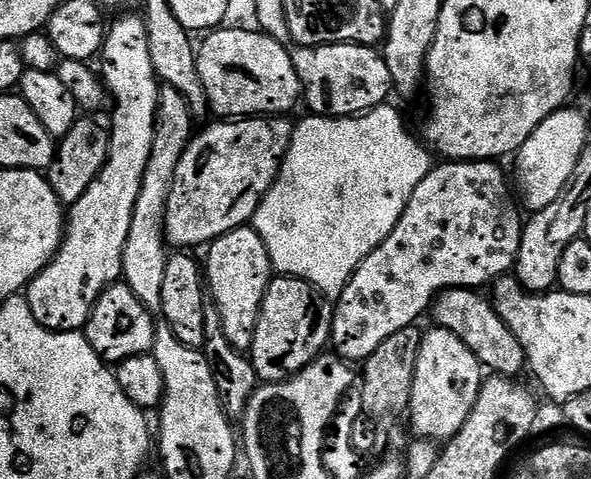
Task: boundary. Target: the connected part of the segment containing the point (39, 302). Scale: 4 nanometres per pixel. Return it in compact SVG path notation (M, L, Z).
M143 16L120 17L113 25L111 22L104 39L103 57L102 80L111 100L117 101L110 124L108 162L94 183L86 187L86 195L71 205L60 250L26 290L34 319L55 333L83 330L98 298L121 280L126 239L130 235L134 207L142 190L143 173L150 161L162 102L162 85L151 63L147 23Z

